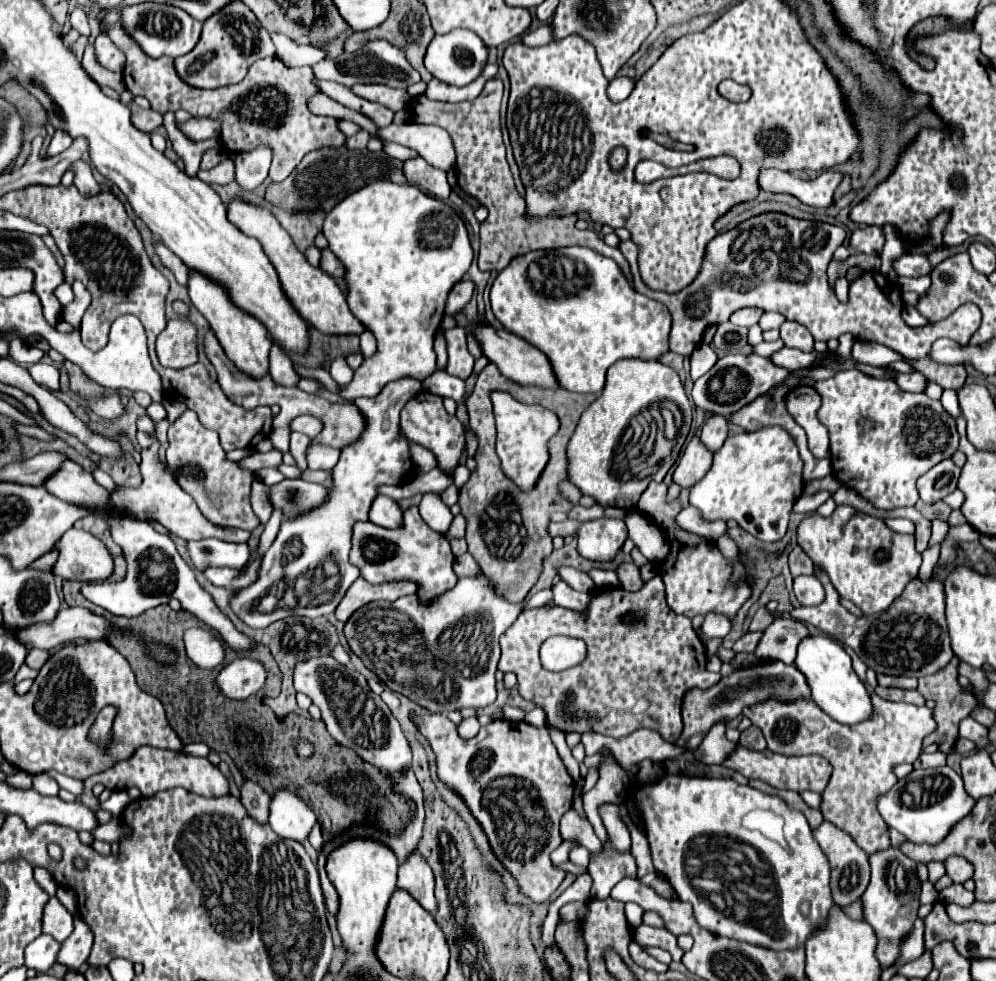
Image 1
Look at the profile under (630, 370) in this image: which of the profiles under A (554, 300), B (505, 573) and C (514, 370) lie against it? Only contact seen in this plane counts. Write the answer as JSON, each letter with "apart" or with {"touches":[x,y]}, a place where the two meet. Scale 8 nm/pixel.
{"A":{"touches":[621,359]},"B":{"touches":[571,437]},"C":"apart"}

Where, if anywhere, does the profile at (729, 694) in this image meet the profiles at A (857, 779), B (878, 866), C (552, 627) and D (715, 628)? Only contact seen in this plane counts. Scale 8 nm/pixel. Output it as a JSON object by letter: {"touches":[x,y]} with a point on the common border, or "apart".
{"A":{"touches":[774,699]},"B":"apart","C":{"touches":[681,703]},"D":"apart"}

